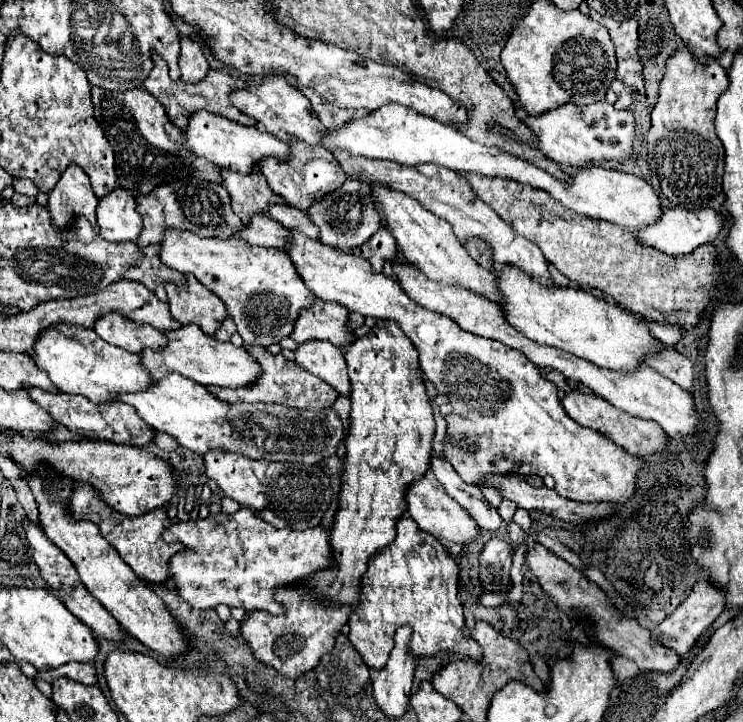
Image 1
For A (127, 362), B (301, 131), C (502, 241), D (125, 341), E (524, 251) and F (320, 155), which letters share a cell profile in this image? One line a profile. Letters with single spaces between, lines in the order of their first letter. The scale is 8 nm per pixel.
A
B
C E
D
F

